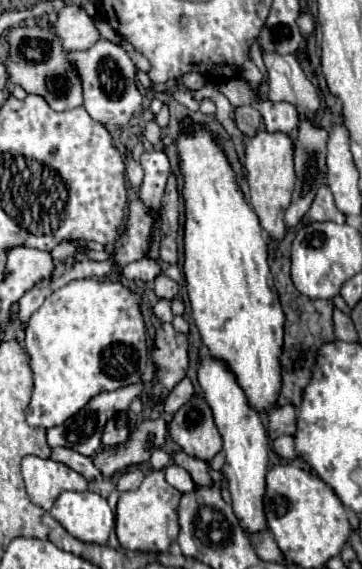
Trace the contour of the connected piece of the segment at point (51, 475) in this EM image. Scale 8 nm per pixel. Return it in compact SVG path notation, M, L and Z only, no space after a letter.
M28 455L22 459L22 477L30 501L46 511L52 507L60 493L86 491L88 487L88 481L80 473L66 467L64 463L40 459L36 455Z

